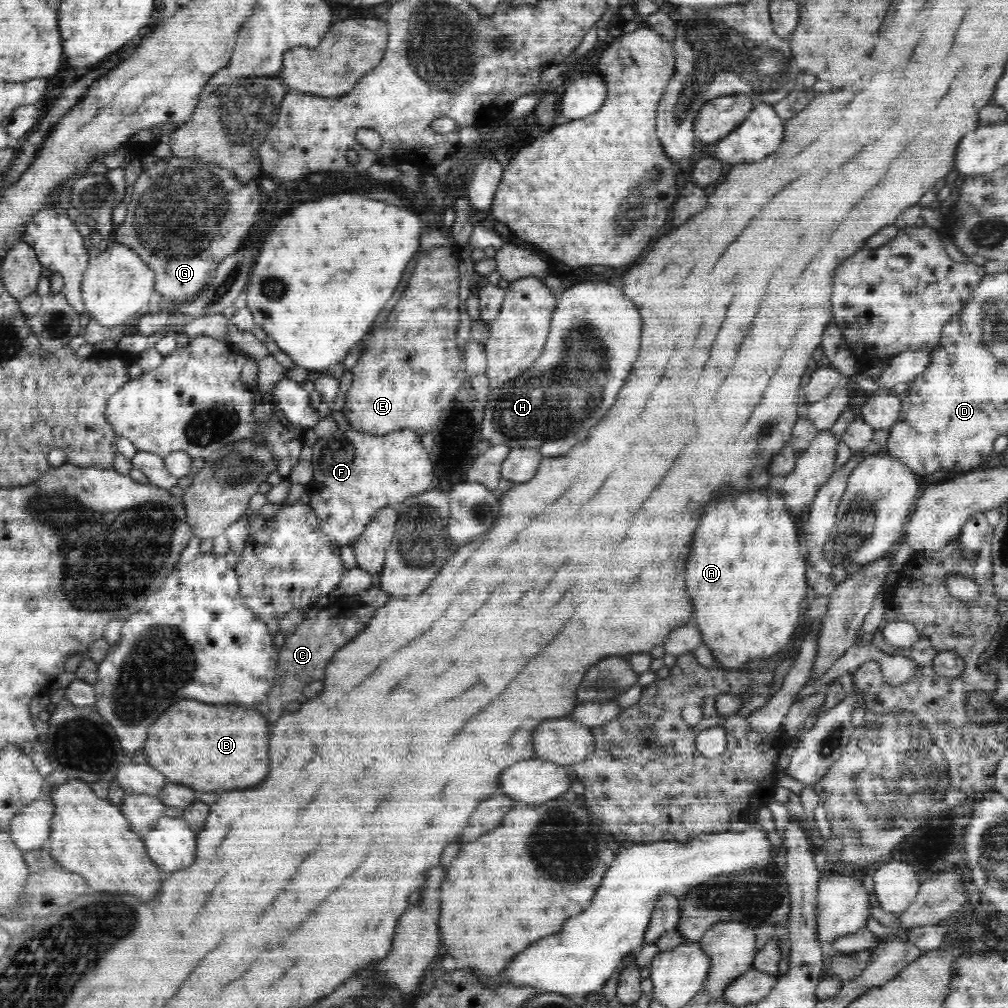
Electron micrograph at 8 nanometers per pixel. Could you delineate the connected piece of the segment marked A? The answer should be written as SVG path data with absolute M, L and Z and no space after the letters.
M756 490L750 492L730 492L722 496L722 500L714 500L710 508L706 508L706 516L702 516L702 524L698 524L698 532L694 532L694 544L690 550L690 560L686 564L686 586L694 602L694 624L702 633L702 642L711 650L713 658L722 670L738 670L743 664L751 660L764 660L772 656L781 655L792 636L800 620L800 614L805 607L809 586L806 583L806 561L800 554L801 522L791 515L786 503L777 490Z

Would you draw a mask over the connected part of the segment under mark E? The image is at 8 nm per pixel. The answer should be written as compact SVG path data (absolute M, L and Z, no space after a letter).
M439 246L428 250L424 256L420 256L410 280L408 280L408 286L406 290L402 292L400 300L396 302L396 308L390 310L388 318L376 326L376 330L372 330L364 340L362 340L362 354L360 354L360 362L356 362L352 372L352 382L350 388L346 393L346 399L344 402L343 413L352 429L358 432L366 432L376 434L376 436L382 436L382 434L388 434L392 431L400 431L403 429L410 429L416 434L426 434L426 432L432 432L432 426L436 426L442 418L444 418L445 412L450 406L450 402L454 401L454 394L458 392L463 384L466 384L469 379L467 373L466 363L464 362L465 353L458 348L458 330L460 330L460 312L459 312L459 260L460 256L454 247Z

